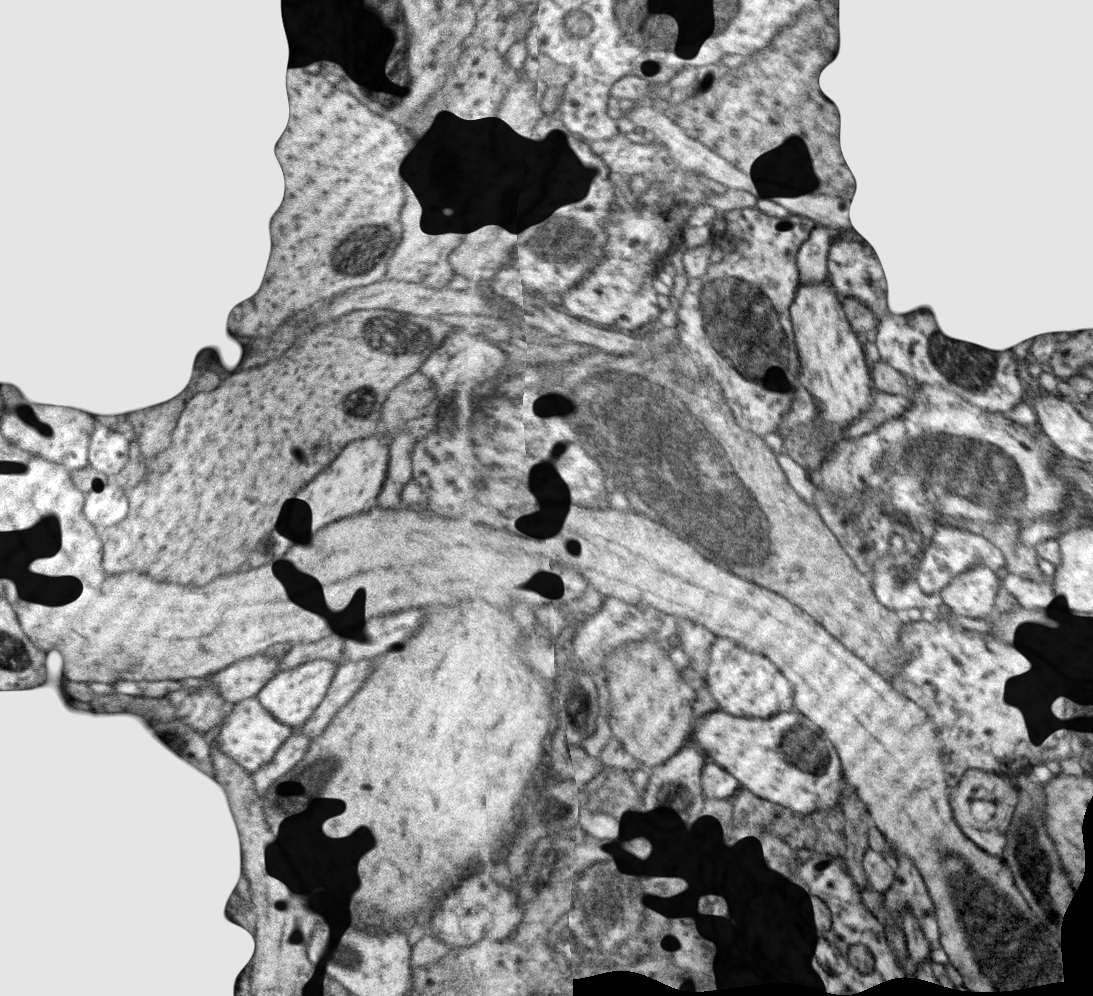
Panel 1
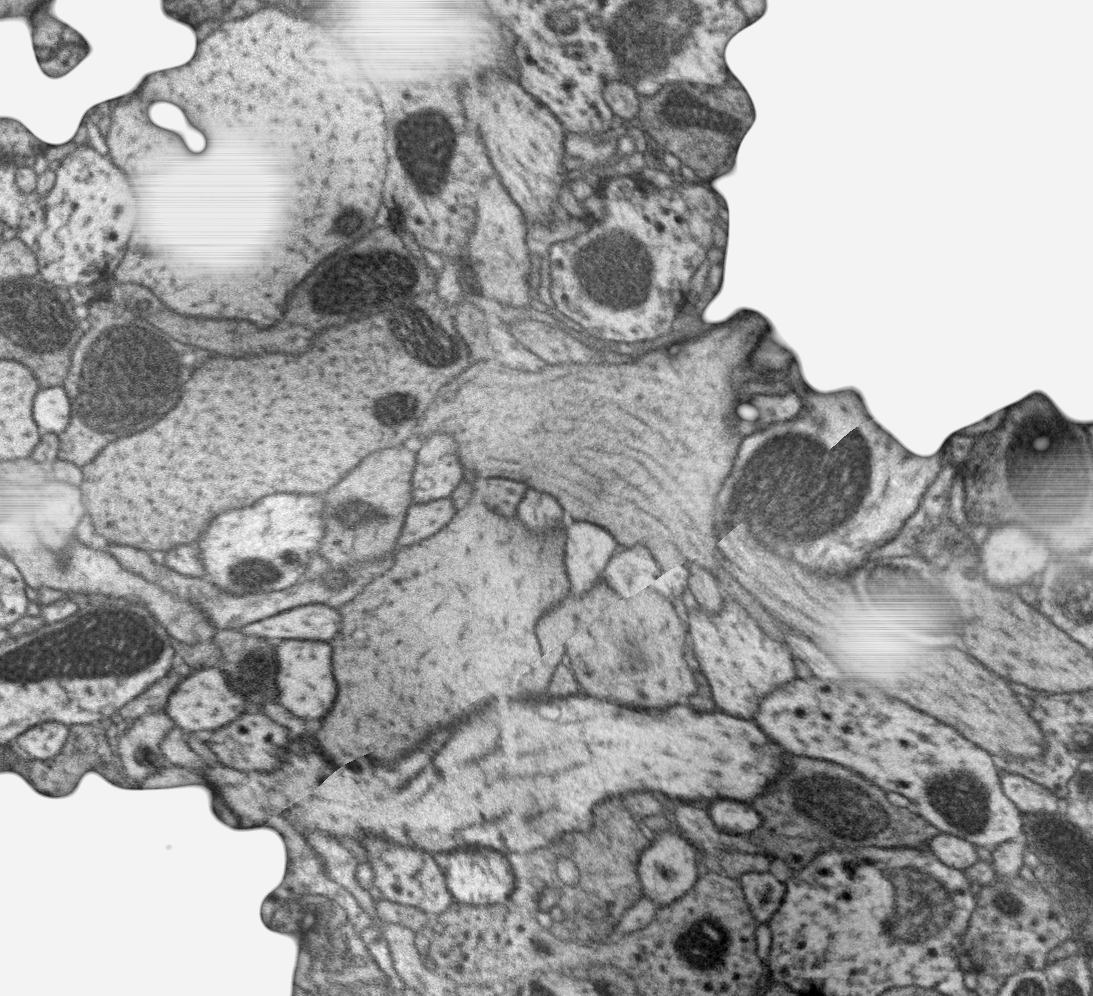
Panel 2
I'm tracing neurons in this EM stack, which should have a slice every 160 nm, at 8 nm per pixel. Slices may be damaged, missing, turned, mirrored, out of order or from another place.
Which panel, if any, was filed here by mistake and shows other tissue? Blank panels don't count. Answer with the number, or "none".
none

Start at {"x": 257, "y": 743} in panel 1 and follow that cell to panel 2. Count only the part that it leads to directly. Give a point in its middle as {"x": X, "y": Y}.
{"x": 202, "y": 703}

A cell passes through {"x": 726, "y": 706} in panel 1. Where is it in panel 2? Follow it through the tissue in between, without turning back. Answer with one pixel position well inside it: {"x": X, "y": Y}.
{"x": 738, "y": 657}

